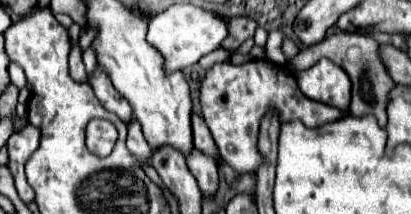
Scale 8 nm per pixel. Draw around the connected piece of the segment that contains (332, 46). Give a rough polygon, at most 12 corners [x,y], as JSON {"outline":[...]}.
{"outline":[[338,32],[288,60],[300,72],[328,58],[352,82],[352,116],[386,126],[394,86],[378,42]]}

